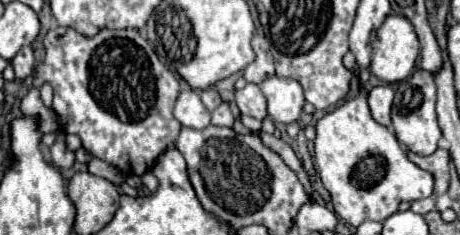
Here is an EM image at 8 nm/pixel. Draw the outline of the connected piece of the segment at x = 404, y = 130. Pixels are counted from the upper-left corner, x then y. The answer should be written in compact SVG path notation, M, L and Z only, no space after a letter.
M418 69L414 71L412 79L406 79L398 85L392 107L392 123L398 141L404 143L408 151L418 155L432 155L438 149L438 139L442 137L442 131L436 119L436 85L432 73Z

